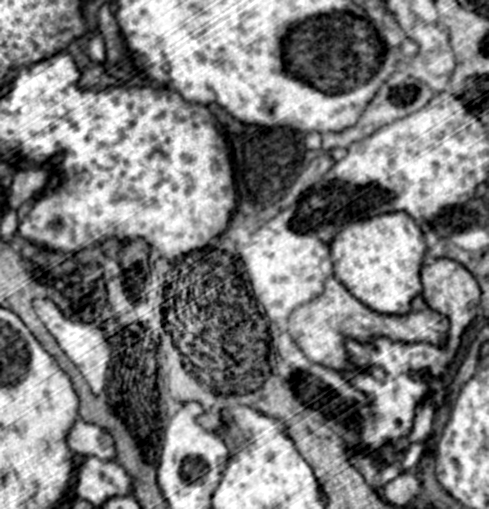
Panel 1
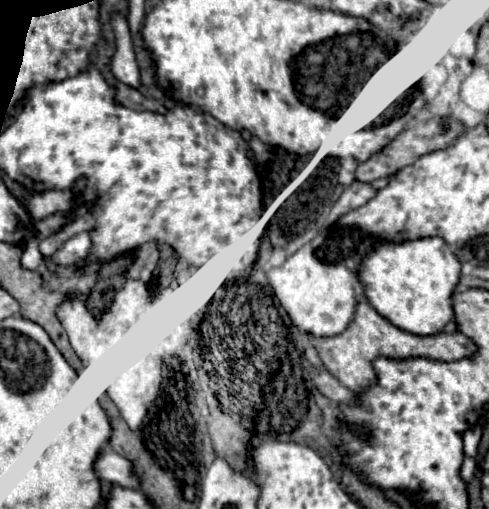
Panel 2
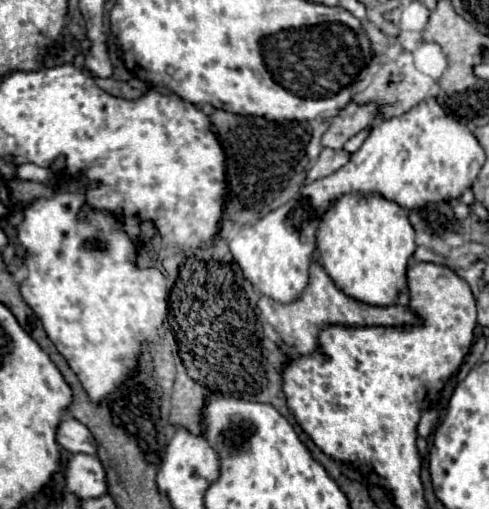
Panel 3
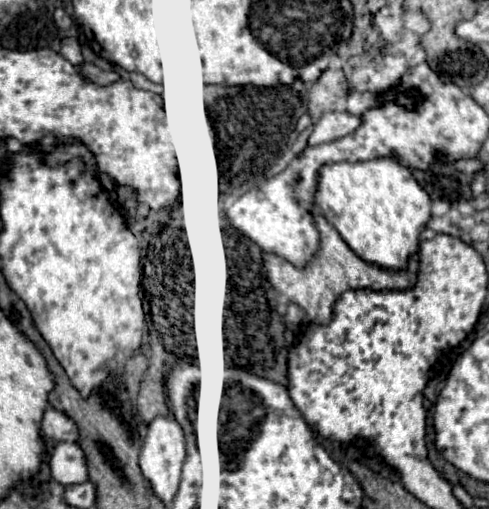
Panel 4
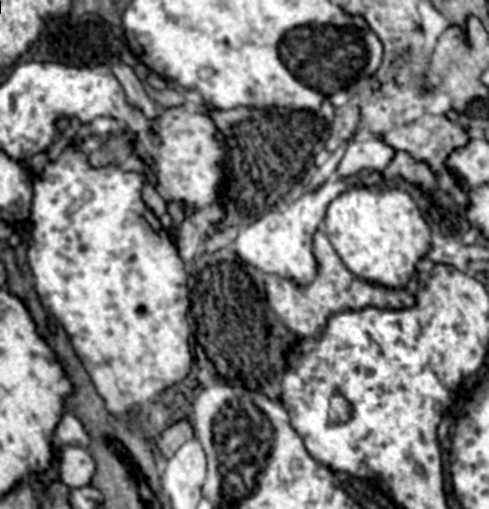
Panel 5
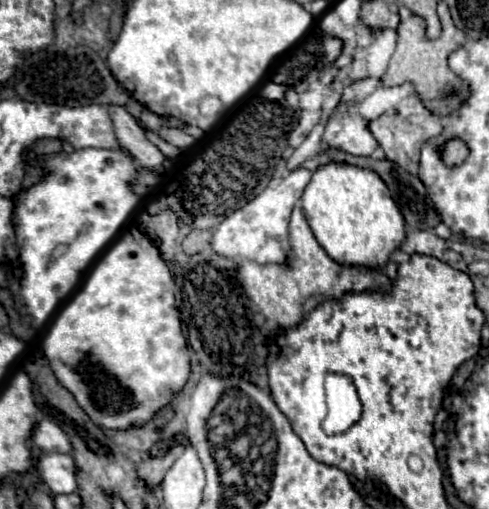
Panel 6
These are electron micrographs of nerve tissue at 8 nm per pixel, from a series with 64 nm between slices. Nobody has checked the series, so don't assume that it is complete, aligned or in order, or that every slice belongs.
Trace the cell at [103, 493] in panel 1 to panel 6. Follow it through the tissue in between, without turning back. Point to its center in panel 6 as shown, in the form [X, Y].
[56, 470]

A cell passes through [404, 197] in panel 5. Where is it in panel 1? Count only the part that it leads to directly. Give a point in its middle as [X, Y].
[378, 259]

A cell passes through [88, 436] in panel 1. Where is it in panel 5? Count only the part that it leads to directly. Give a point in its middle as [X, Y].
[70, 430]

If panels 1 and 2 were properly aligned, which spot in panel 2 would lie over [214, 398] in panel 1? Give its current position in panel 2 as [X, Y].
[253, 436]

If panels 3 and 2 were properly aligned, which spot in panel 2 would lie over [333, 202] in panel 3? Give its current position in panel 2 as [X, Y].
[366, 234]

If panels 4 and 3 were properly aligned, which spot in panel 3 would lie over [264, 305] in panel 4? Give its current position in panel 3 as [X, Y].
[251, 336]

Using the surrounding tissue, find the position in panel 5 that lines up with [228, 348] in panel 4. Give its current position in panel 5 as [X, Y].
[239, 375]

